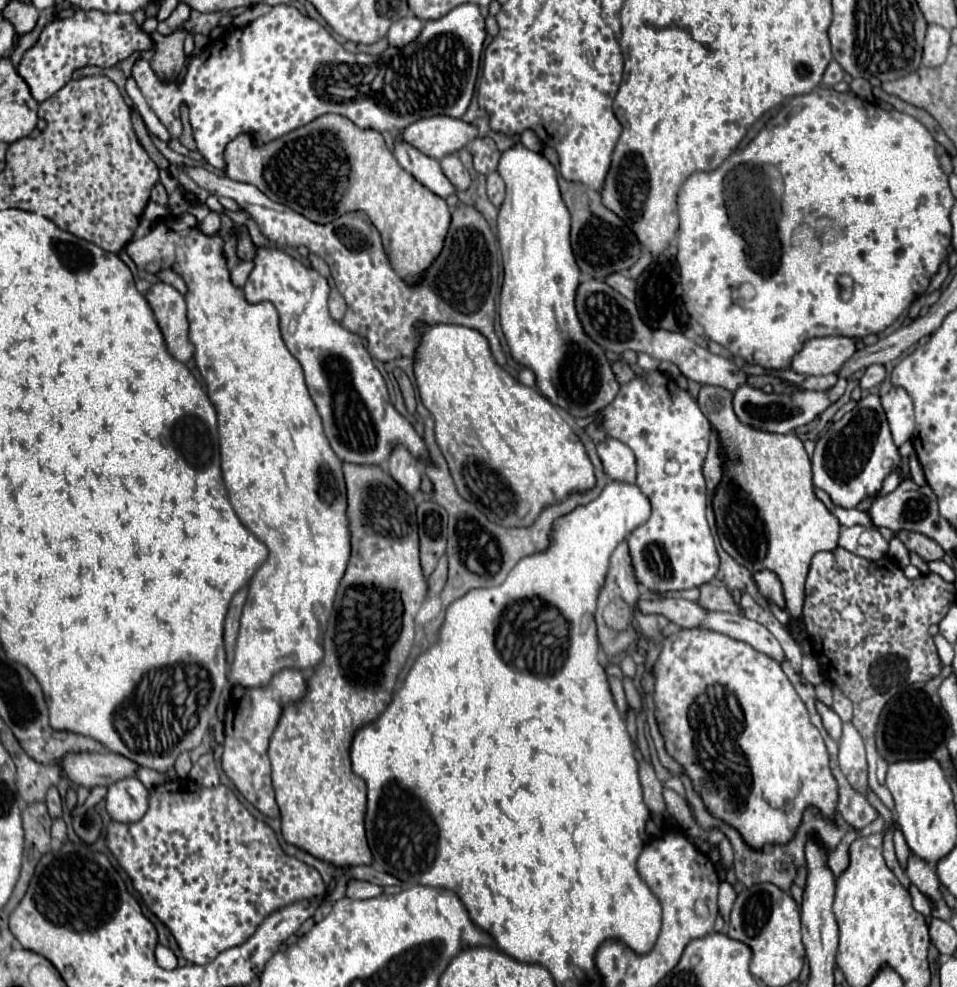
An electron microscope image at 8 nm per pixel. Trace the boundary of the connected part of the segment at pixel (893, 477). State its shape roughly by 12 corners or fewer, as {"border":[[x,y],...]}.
{"border":[[893,471],[881,487],[877,497],[891,493],[899,483],[901,475]]}

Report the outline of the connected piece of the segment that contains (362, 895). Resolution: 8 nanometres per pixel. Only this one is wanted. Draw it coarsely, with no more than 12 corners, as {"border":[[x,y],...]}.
{"border":[[349,879],[349,899],[371,899],[383,889],[369,881]]}

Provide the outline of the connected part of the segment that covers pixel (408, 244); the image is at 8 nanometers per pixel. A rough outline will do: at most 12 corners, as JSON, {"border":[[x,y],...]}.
{"border":[[321,115],[225,175],[315,223],[365,211],[419,281],[451,223],[379,131]]}

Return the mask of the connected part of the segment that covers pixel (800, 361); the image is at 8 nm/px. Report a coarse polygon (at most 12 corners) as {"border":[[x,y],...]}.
{"border":[[815,337],[793,357],[801,375],[835,373],[855,351],[849,337]]}

